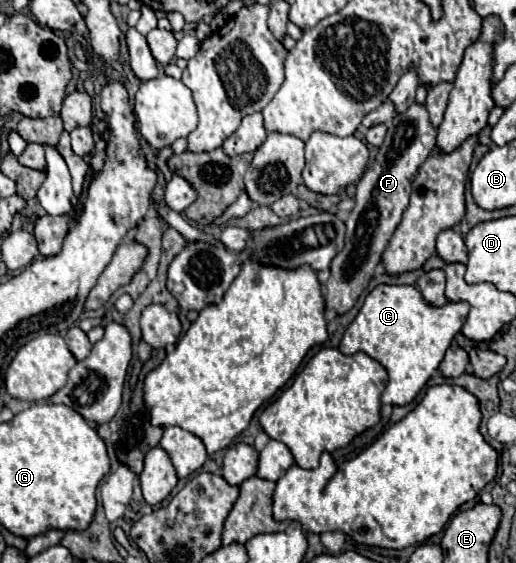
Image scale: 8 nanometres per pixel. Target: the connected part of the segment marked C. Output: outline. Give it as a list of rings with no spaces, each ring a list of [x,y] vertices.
[[[378,285],[366,295],[362,309],[346,329],[340,351],[346,355],[364,351],[380,361],[390,375],[382,403],[406,405],[438,369],[454,335],[462,329],[468,309],[466,301],[448,301],[442,307],[434,307],[414,285]]]

